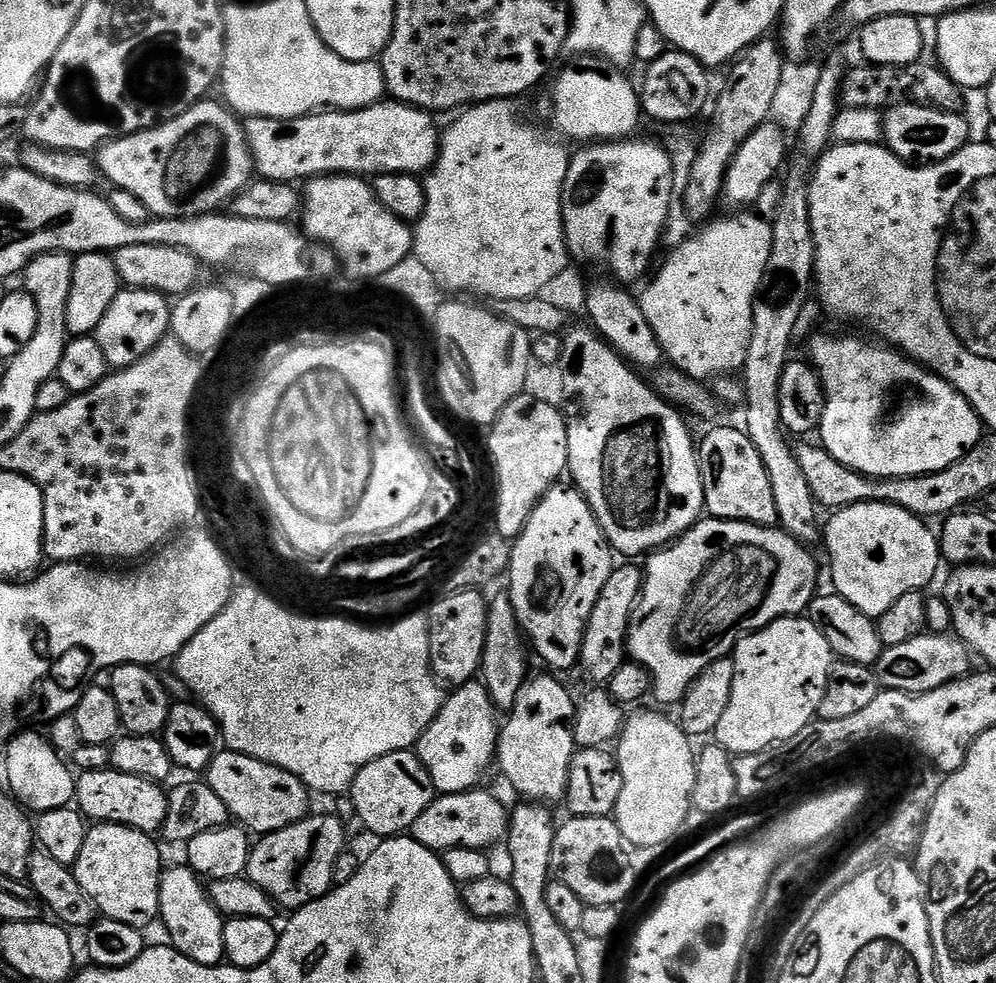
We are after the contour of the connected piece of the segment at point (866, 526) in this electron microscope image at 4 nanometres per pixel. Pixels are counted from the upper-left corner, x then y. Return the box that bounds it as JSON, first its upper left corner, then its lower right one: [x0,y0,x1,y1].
[826,502,942,618]

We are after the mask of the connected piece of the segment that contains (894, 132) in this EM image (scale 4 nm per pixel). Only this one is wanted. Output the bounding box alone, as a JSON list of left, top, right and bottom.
[883,104,970,166]

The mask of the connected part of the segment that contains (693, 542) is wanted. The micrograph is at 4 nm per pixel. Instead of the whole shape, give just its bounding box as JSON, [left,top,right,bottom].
[628,518,817,705]

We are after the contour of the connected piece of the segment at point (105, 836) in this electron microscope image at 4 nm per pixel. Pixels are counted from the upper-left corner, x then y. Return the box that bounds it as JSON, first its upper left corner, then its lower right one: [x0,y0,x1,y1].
[74,823,160,930]

